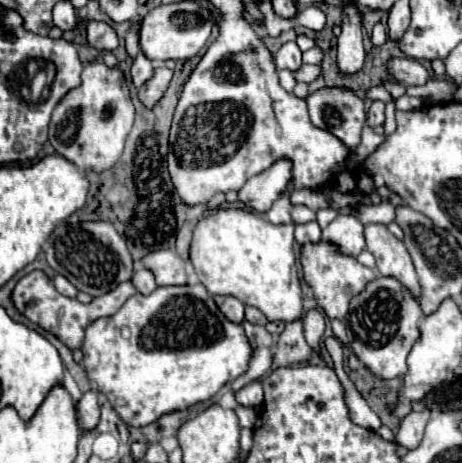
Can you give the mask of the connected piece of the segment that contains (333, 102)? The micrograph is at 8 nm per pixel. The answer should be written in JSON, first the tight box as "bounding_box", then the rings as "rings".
{"bounding_box":[293,84,365,150],"rings":[[[297,84],[293,88],[293,94],[297,98],[305,98],[309,106],[309,118],[313,126],[331,132],[335,138],[339,138],[349,150],[355,150],[361,142],[361,128],[365,126],[365,102],[363,98],[355,96],[351,90],[341,88],[325,88],[315,94],[307,94],[307,84]]]}

